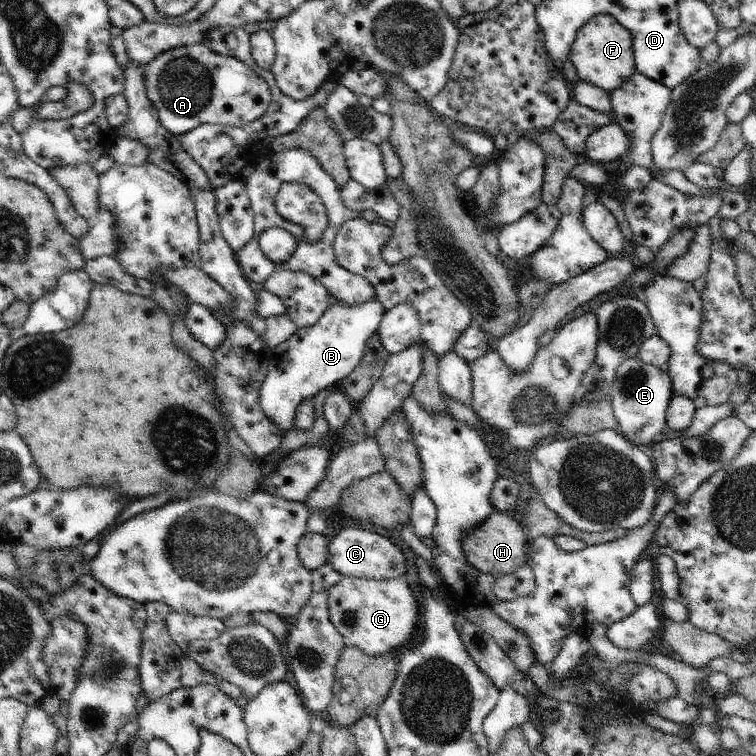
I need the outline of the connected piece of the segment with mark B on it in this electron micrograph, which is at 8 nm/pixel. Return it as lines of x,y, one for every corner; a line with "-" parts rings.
377,299
354,306
332,305
318,322
298,329
288,340
268,349
269,374
262,383
259,398
264,414
282,432
294,430
298,405
321,390
334,387
360,364
367,340
377,332
384,313
385,308

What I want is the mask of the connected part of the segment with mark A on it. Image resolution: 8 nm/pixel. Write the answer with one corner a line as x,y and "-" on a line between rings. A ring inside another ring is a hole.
204,43
166,51
147,64
146,68
147,95
158,111
161,125
176,137
206,123
233,127
246,126
264,116
272,102
268,83
256,71
246,66
243,60
218,54

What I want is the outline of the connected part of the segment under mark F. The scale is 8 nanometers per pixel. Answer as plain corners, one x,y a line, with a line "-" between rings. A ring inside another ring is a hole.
595,14
578,29
569,52
569,59
580,79
611,93
635,73
632,34
611,14

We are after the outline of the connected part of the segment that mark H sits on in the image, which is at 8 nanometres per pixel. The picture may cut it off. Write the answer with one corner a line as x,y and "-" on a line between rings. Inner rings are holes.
497,511
492,513
474,531
467,531
463,551
467,561
482,574
499,577
512,575
527,564
528,536
525,529
510,515

